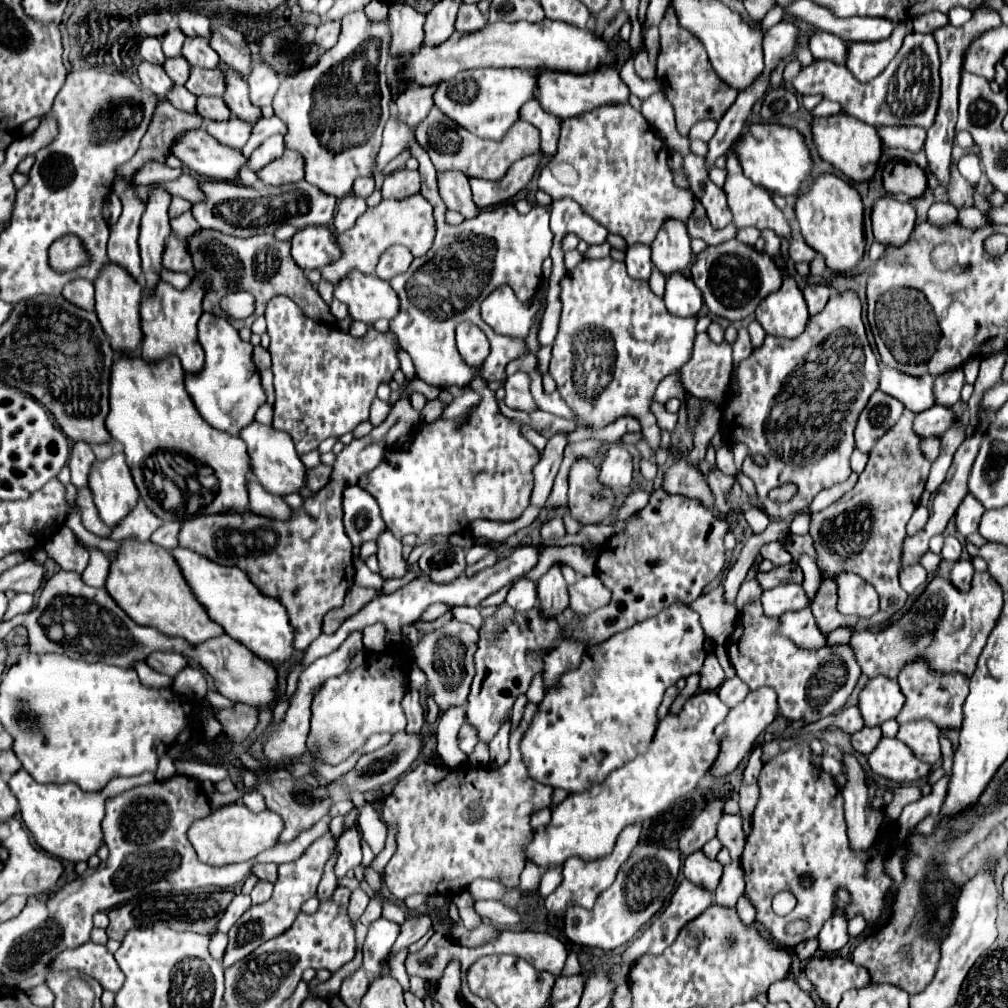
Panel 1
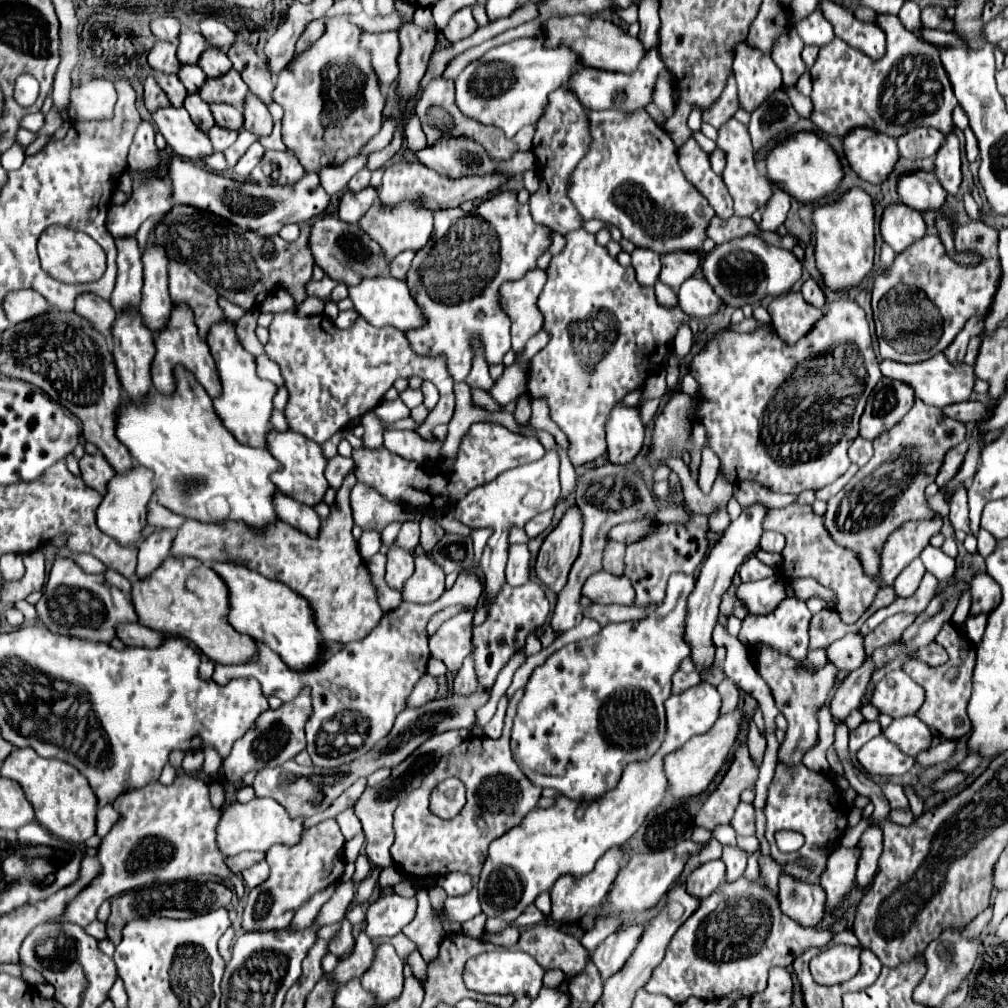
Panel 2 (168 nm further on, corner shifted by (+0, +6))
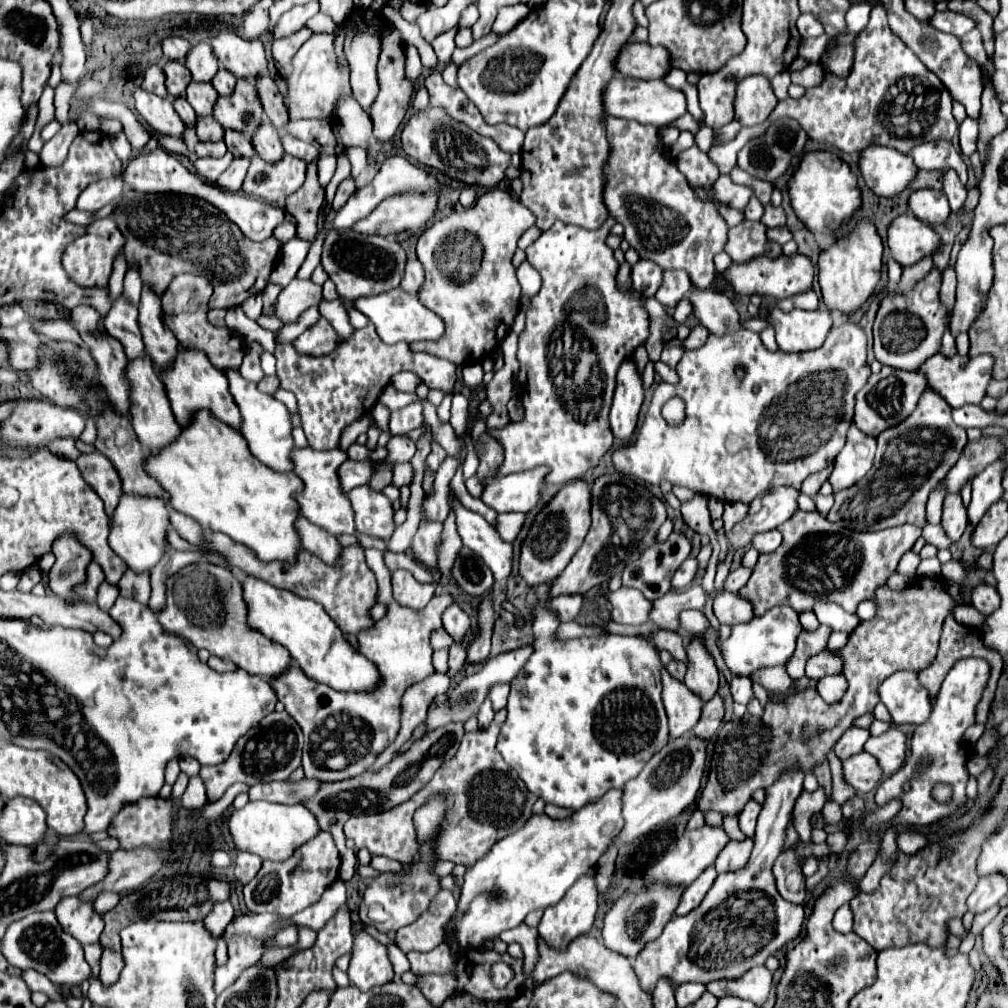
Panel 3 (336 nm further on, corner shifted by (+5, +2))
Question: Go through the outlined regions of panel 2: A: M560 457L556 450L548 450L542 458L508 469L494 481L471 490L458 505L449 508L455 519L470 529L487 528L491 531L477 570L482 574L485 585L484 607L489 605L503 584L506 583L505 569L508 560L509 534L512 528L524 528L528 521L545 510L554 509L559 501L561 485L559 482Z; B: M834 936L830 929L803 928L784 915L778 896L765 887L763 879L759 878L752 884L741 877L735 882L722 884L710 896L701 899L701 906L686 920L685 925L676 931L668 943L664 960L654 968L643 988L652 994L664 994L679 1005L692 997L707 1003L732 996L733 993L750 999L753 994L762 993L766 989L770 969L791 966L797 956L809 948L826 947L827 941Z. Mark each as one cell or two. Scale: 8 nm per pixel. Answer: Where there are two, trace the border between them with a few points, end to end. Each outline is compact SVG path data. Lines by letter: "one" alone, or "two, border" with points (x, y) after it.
A: one
B: one

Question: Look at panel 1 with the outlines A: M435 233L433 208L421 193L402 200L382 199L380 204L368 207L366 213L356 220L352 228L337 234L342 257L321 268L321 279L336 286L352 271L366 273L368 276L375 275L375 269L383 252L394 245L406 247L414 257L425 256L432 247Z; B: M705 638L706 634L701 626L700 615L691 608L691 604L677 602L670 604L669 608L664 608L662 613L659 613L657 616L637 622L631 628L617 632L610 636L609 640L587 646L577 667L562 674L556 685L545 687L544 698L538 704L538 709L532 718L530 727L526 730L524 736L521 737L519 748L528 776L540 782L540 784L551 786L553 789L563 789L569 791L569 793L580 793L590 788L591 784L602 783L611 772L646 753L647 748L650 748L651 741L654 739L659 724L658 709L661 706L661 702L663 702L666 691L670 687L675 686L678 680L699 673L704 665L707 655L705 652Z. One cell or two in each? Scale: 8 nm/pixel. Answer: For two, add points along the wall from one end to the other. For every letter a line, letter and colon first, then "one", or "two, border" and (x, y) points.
A: one
B: one

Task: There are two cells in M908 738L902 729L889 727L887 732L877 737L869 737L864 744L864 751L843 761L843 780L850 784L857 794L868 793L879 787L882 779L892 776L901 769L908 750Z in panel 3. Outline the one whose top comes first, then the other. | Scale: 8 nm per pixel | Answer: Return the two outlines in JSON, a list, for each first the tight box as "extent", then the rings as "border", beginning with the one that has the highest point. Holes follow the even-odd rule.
[{"extent":[864,727,908,778],"border":[[[889,727],[881,736],[869,737],[864,744],[864,752],[875,757],[883,777],[886,778],[895,774],[903,766],[908,750],[907,740],[902,729]]]},{"extent":[843,752,882,794],"border":[[[859,752],[843,761],[843,780],[850,784],[857,794],[868,793],[876,790],[882,782],[881,767],[872,754]]]}]

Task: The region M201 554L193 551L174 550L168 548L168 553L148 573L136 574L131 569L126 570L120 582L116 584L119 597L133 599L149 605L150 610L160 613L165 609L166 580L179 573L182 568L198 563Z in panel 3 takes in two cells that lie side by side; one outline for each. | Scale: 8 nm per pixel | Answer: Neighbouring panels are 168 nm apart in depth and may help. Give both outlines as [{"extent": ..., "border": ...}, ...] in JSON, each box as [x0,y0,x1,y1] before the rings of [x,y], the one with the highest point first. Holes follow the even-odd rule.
[{"extent":[148,547,201,613],"border":[[[173,547],[168,548],[168,553],[150,570],[151,594],[148,602],[150,610],[160,613],[165,609],[165,590],[167,590],[166,580],[170,576],[179,573],[182,568],[193,563],[198,563],[201,554],[193,551],[174,550]]]},{"extent":[116,569,151,605],"border":[[[131,569],[126,570],[120,582],[116,584],[119,597],[133,599],[148,605],[151,594],[150,573],[136,574]]]}]

